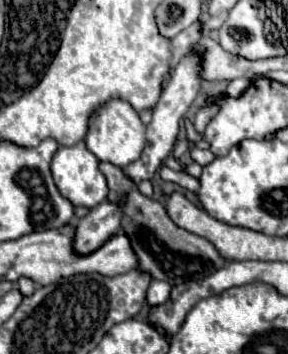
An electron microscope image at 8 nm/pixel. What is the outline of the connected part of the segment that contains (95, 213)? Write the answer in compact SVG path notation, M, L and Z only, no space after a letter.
M103 201L93 207L83 219L75 223L75 249L79 253L89 253L101 247L109 235L115 235L121 227L121 205L113 201Z

